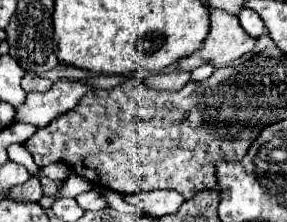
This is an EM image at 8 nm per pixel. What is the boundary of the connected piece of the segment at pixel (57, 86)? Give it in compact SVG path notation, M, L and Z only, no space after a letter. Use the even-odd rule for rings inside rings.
M62 78L62 80L54 82L54 86L44 94L30 92L28 94L30 108L26 110L26 102L24 102L24 106L20 106L16 110L16 120L30 122L38 128L48 126L52 120L56 120L56 116L70 112L78 104L80 96L84 96L84 92L90 92L90 90L92 90L92 86L88 86L80 80Z

